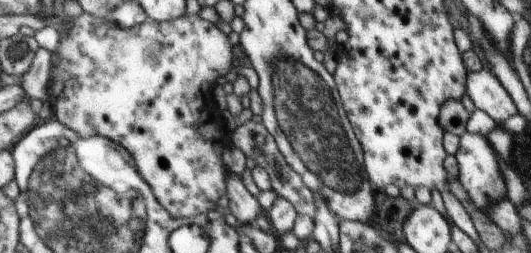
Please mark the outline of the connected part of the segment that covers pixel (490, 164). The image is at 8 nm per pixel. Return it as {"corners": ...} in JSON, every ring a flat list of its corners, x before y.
{"corners":[[466,131,459,136,459,149,454,156,459,166,458,181,481,211,488,212,488,206,506,198,506,184,499,167,499,158,487,137]]}

